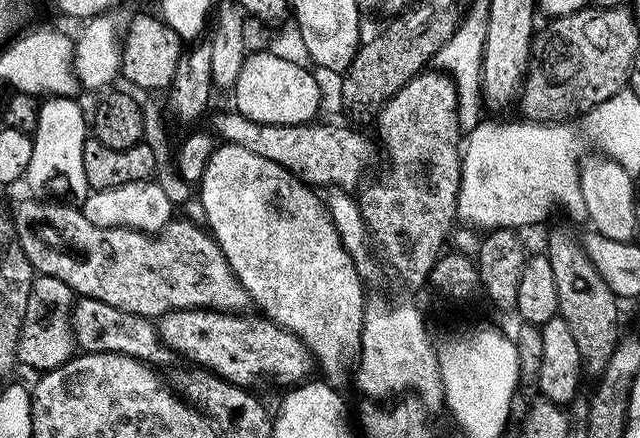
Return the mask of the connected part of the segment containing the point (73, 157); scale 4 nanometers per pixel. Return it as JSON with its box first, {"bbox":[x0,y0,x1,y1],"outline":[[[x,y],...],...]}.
{"bbox":[25,97,89,205],"outline":[[[49,97],[37,108],[37,128],[33,136],[31,165],[25,179],[41,201],[64,201],[69,205],[81,205],[89,194],[85,183],[87,173],[79,171],[79,157],[85,148],[87,138],[87,115],[81,112],[76,98]]]}

